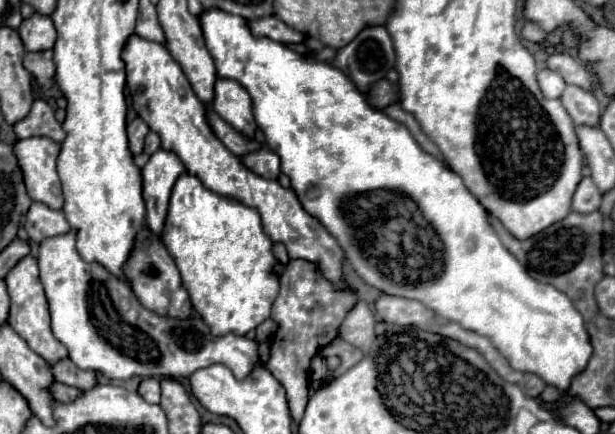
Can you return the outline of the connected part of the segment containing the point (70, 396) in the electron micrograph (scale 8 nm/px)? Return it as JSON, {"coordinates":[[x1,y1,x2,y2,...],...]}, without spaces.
{"coordinates":[[55,383,53,385,53,393,55,393,55,399,63,401,63,403,73,403,75,399,79,399,81,391,75,389,75,387,69,387,69,385,63,385,63,383]]}

